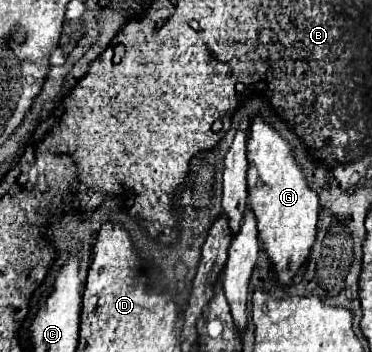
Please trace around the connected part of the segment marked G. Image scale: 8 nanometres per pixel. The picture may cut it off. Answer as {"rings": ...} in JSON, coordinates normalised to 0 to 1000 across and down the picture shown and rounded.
{"rings":[[[688,332],[667,389],[667,588],[688,616],[694,679],[753,804],[774,804],[828,736],[849,679],[855,554],[823,526],[780,412],[710,338]]]}

